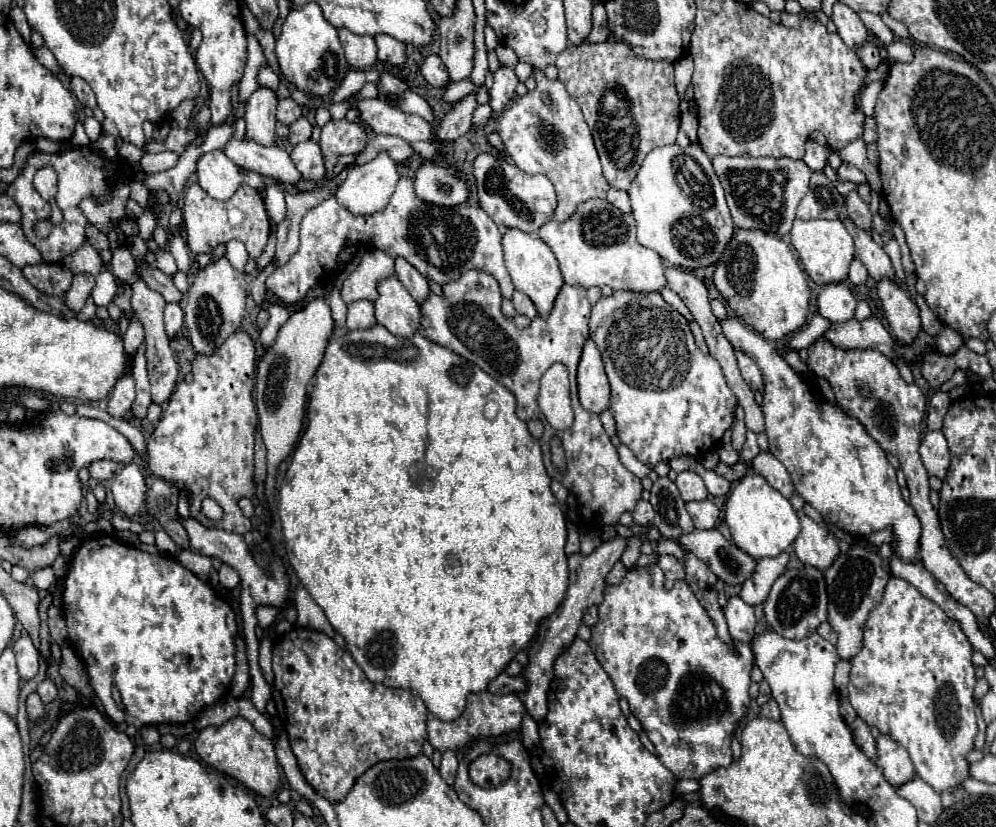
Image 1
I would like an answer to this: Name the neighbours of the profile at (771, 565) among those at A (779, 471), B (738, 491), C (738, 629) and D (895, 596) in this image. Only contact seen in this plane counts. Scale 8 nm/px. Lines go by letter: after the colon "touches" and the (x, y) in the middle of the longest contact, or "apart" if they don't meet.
A: apart
B: touches (772, 556)
C: touches (743, 599)
D: apart

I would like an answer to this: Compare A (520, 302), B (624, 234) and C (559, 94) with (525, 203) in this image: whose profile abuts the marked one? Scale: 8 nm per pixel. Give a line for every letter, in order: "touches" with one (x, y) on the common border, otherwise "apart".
A: apart
B: touches (542, 225)
C: touches (535, 174)

